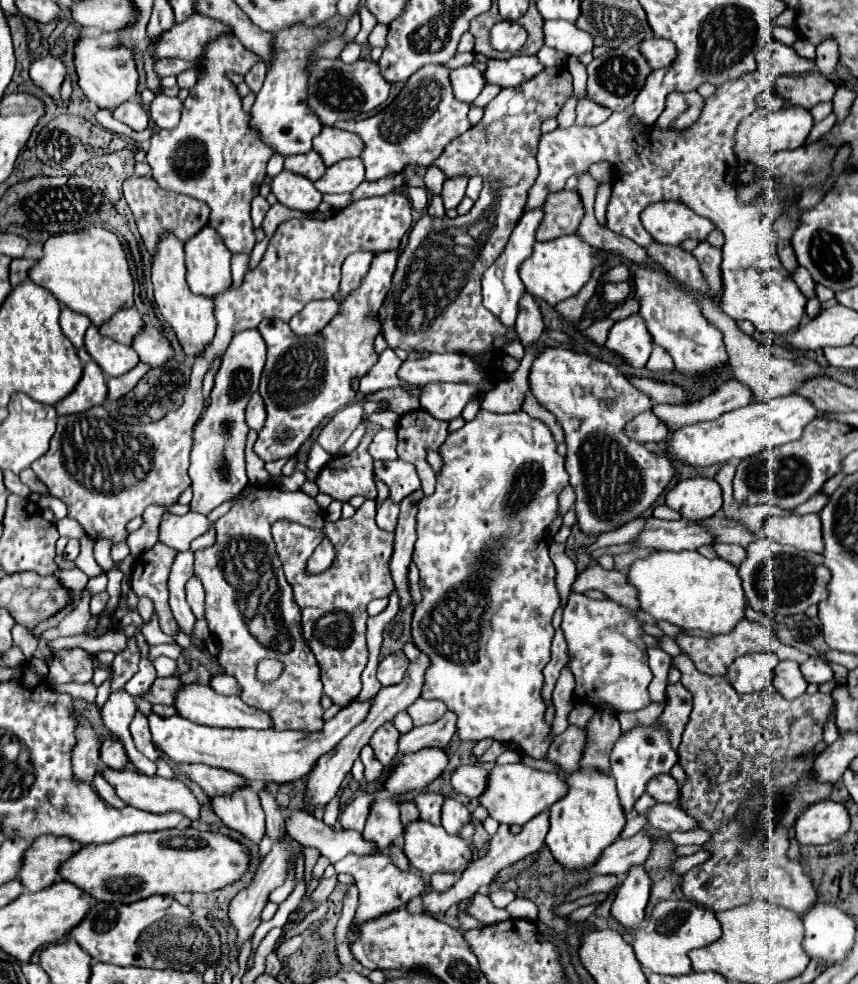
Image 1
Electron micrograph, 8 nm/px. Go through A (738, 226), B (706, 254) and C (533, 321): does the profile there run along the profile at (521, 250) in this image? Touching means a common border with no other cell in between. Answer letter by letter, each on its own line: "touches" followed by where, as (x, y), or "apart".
A: touches (534, 207)
B: apart
C: touches (518, 307)

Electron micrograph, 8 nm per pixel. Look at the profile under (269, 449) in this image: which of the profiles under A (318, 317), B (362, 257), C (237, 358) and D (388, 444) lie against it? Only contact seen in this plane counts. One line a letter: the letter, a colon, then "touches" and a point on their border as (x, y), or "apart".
A: touches (318, 330)
B: touches (361, 279)
C: touches (265, 359)
D: apart

